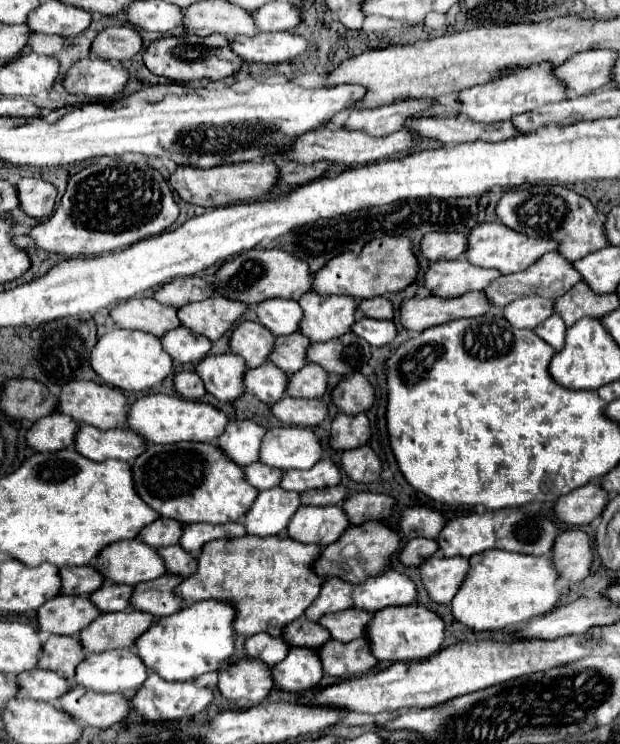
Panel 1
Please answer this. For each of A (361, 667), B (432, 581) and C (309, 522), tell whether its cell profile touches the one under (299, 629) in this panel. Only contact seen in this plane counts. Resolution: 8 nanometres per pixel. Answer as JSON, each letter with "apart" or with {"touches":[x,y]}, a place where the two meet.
{"A":{"touches":[323,644]},"B":"apart","C":"apart"}

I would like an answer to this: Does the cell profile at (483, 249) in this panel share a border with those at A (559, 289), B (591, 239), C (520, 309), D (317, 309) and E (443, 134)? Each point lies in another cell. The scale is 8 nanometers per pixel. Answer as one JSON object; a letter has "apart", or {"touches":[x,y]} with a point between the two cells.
{"A":{"touches":[529,265]},"B":{"touches":[526,234]},"C":"apart","D":"apart","E":"apart"}

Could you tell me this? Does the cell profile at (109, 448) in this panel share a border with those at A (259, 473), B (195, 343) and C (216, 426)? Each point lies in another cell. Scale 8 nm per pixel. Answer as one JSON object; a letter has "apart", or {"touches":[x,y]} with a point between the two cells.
{"A":"apart","B":"apart","C":{"touches":[137,433]}}

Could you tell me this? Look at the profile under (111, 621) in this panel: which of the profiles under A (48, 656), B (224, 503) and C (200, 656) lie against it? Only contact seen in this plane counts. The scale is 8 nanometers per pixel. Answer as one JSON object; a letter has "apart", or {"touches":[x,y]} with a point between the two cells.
{"A":{"touches":[80,644]},"B":"apart","C":{"touches":[143,633]}}

